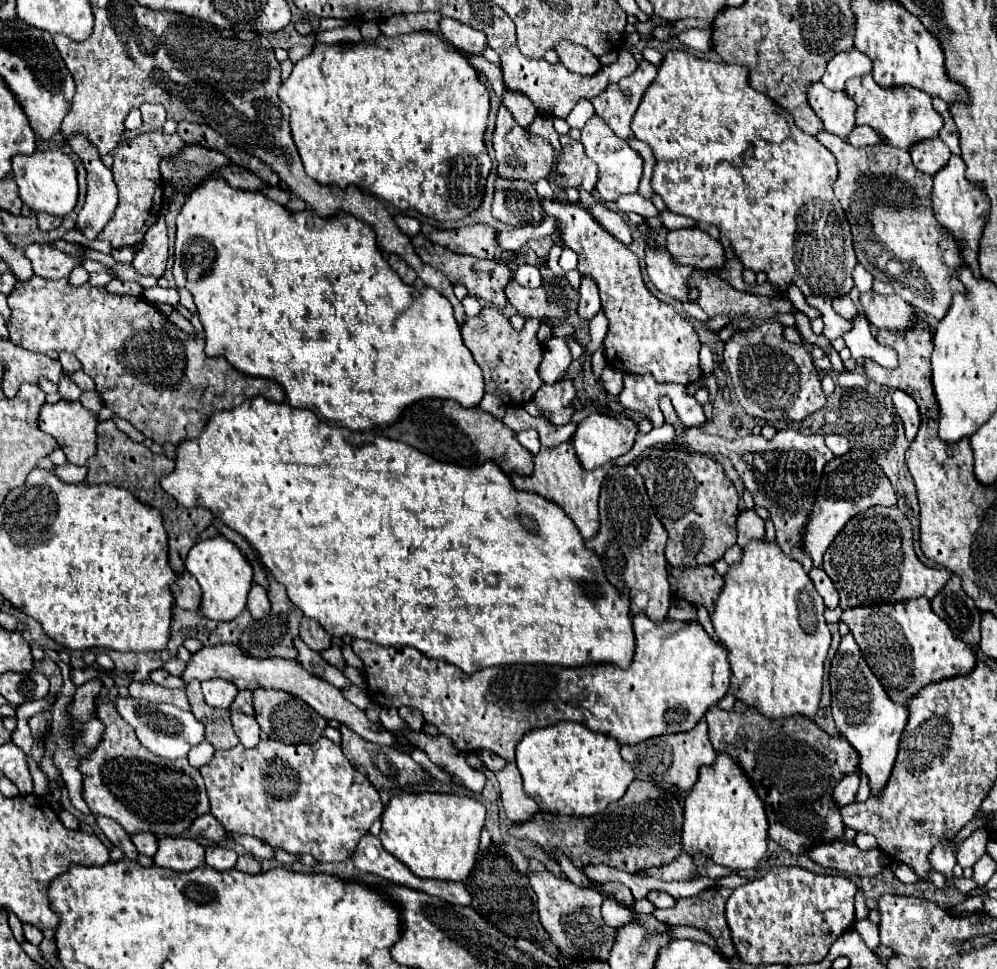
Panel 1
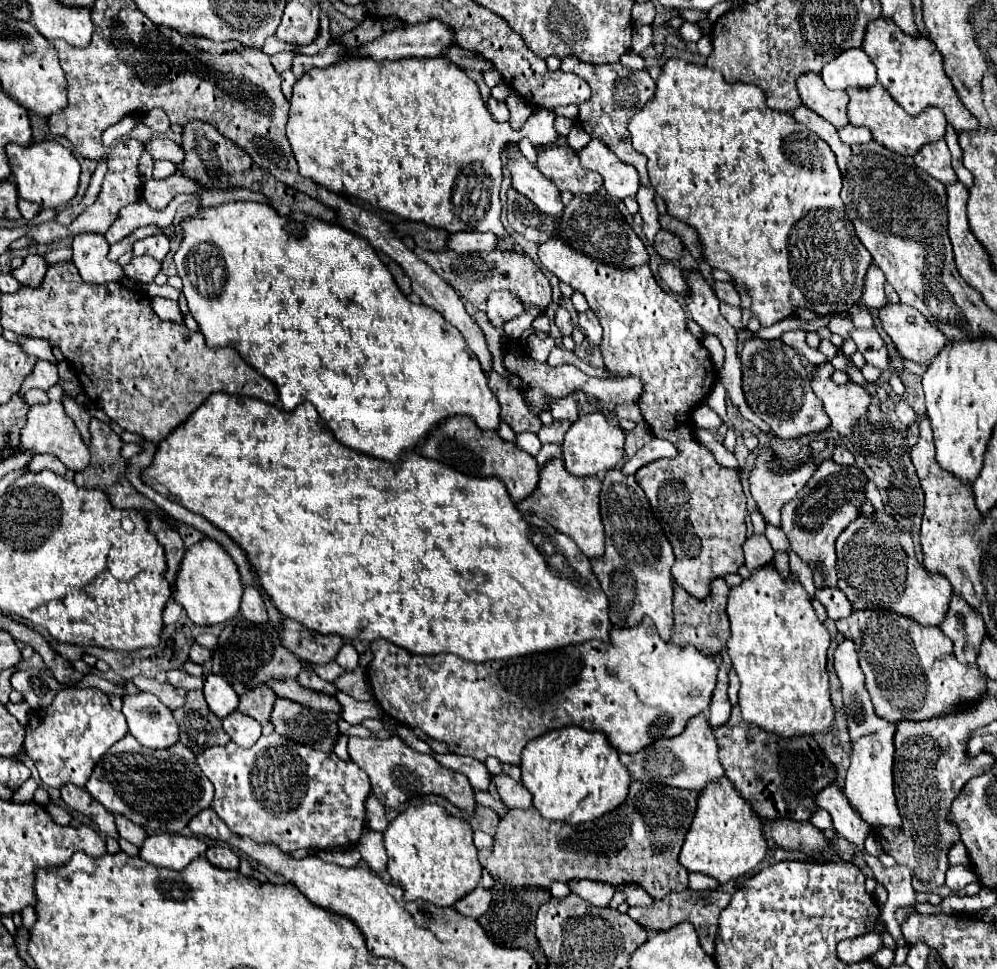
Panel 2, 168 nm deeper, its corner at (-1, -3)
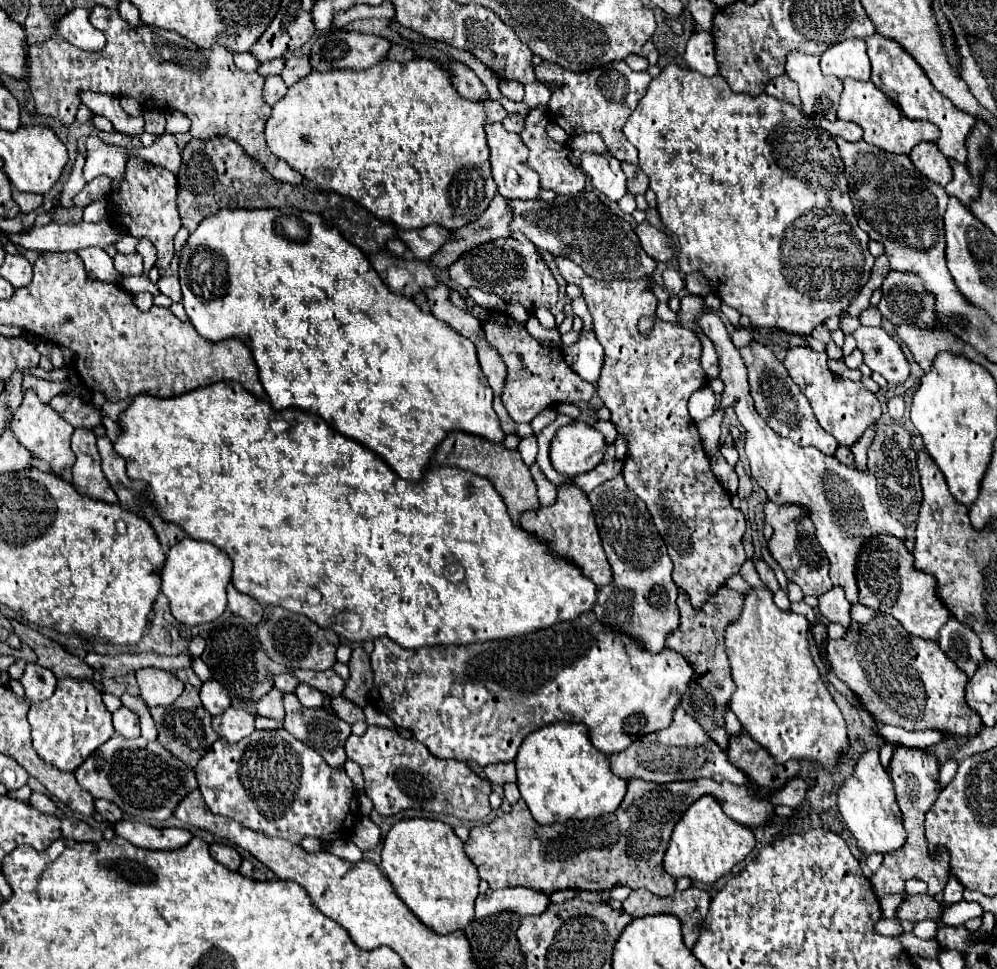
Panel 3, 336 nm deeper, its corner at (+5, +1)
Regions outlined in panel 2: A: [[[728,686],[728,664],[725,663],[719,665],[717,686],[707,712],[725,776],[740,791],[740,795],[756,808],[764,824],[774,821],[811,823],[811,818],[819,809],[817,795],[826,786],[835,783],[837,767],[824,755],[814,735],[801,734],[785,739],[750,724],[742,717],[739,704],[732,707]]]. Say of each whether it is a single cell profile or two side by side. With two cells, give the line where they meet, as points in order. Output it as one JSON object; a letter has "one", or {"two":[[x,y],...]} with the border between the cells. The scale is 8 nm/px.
{"A":{"two":[[732,707],[729,716],[724,722],[711,727]]}}

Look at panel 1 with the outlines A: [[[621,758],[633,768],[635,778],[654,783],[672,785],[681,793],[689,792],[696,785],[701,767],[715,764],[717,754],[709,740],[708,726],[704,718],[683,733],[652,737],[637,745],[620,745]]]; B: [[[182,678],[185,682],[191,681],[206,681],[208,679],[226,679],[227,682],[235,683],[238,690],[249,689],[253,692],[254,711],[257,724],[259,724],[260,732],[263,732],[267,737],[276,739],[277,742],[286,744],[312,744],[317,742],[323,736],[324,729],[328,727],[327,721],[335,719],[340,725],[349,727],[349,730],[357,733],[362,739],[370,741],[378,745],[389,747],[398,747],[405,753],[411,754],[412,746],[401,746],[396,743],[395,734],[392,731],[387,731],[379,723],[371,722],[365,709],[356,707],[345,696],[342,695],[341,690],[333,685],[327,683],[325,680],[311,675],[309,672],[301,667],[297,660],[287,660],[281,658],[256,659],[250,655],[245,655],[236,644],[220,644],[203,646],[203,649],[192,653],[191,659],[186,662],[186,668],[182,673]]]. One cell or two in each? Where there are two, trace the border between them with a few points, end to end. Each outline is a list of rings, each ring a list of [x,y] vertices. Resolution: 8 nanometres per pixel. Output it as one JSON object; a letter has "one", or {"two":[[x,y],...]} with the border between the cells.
{"A":"one","B":{"two":[[254,690],[260,687],[284,690],[306,702],[326,719]]}}

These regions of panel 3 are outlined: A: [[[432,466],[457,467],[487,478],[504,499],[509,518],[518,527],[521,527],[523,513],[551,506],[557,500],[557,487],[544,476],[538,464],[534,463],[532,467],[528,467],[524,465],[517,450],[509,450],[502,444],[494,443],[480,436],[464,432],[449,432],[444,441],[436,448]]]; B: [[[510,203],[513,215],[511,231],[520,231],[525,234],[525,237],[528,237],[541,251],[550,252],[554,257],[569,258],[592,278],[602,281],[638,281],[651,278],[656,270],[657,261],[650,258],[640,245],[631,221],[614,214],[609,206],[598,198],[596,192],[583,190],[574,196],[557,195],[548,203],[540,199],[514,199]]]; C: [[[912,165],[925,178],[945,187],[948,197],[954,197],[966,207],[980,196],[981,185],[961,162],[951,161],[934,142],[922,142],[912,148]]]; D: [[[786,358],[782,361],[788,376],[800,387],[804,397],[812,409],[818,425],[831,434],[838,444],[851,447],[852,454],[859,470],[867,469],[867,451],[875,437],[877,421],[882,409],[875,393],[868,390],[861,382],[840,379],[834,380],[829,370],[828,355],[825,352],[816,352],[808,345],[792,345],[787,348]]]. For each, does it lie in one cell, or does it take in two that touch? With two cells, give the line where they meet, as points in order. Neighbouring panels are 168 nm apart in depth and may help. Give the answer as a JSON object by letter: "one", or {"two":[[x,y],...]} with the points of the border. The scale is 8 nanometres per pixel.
{"A":{"two":[[529,467],[528,469],[541,506]]},"B":"one","C":{"two":[[950,160],[952,177],[945,186]]},"D":{"two":[[876,423],[872,423],[850,446]]}}

